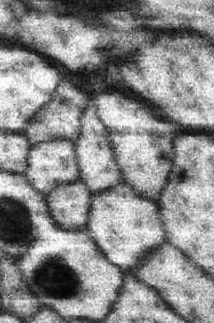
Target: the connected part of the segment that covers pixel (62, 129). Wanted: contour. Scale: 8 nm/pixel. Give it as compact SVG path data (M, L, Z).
M65 82L59 86L56 98L37 112L23 132L33 144L59 138L76 141L82 129L82 114L95 104L96 99L89 98L85 90Z

